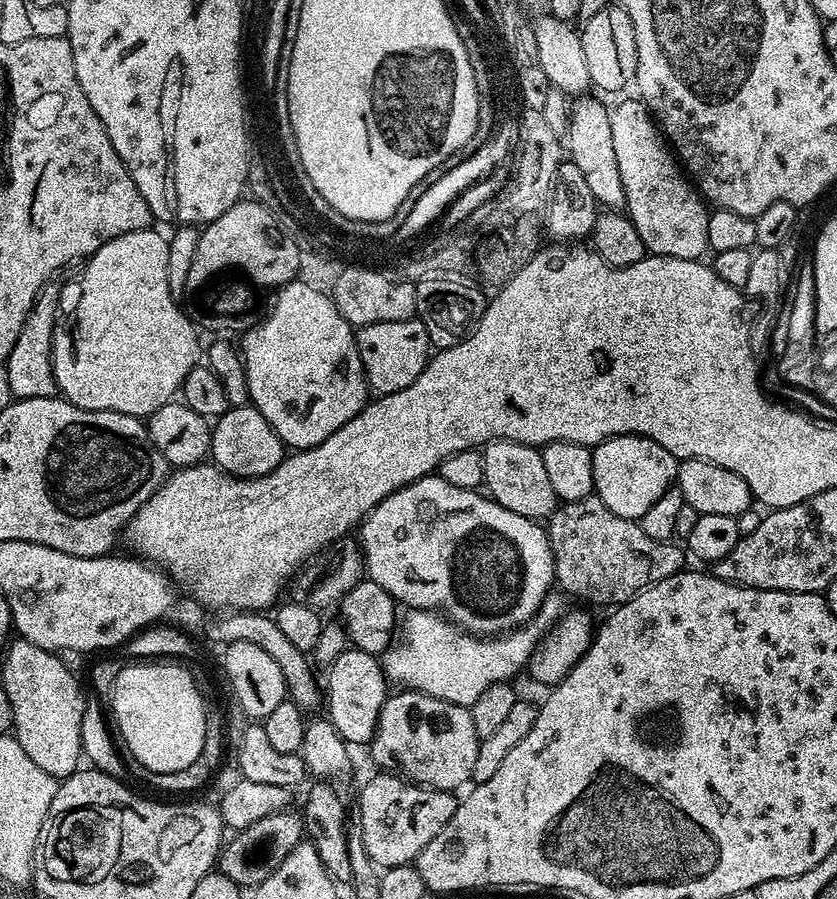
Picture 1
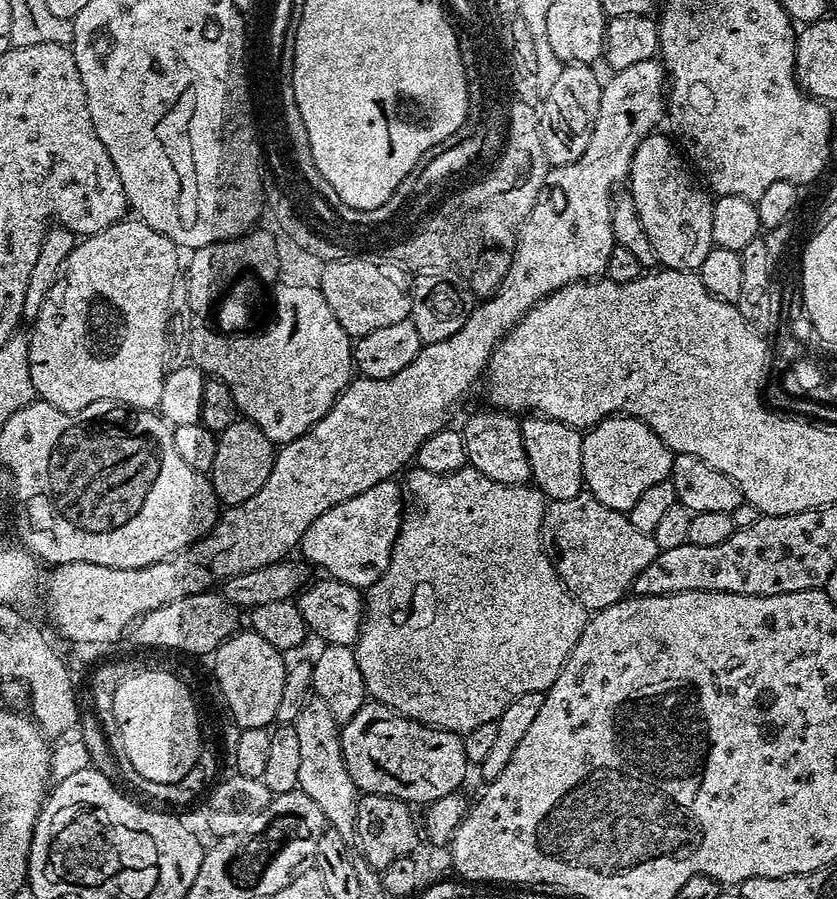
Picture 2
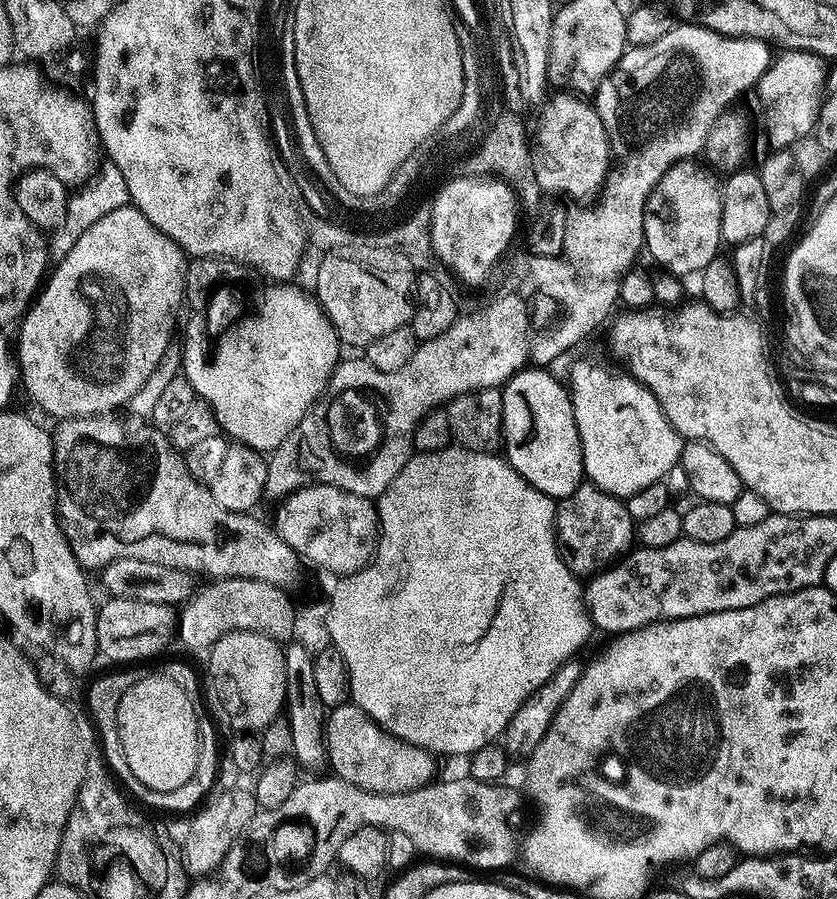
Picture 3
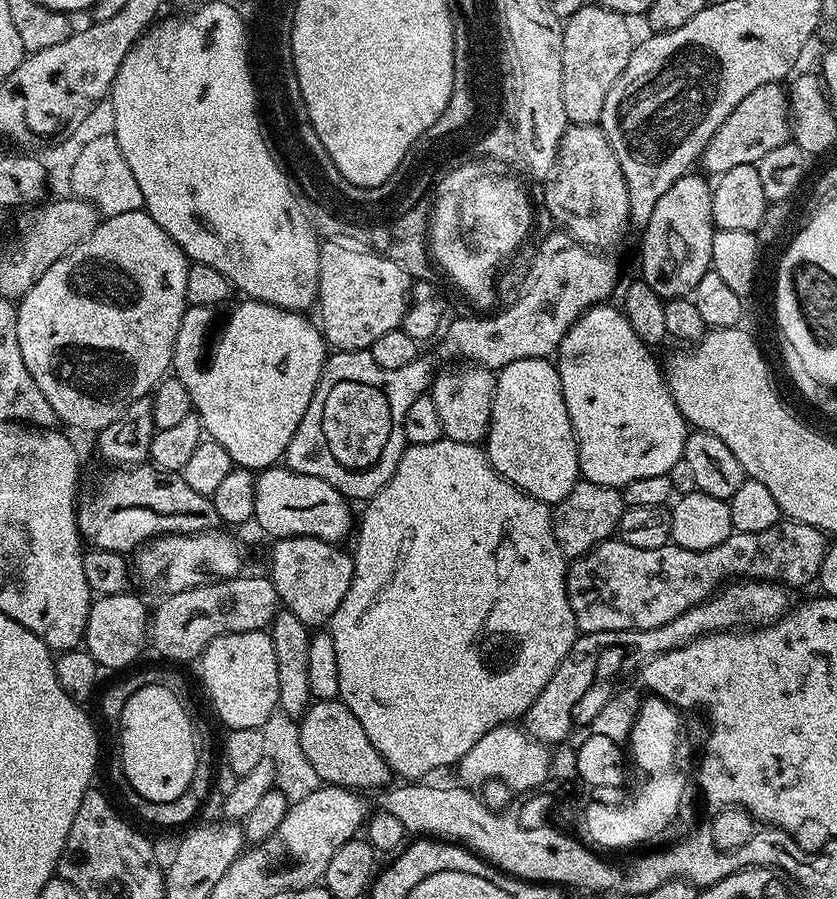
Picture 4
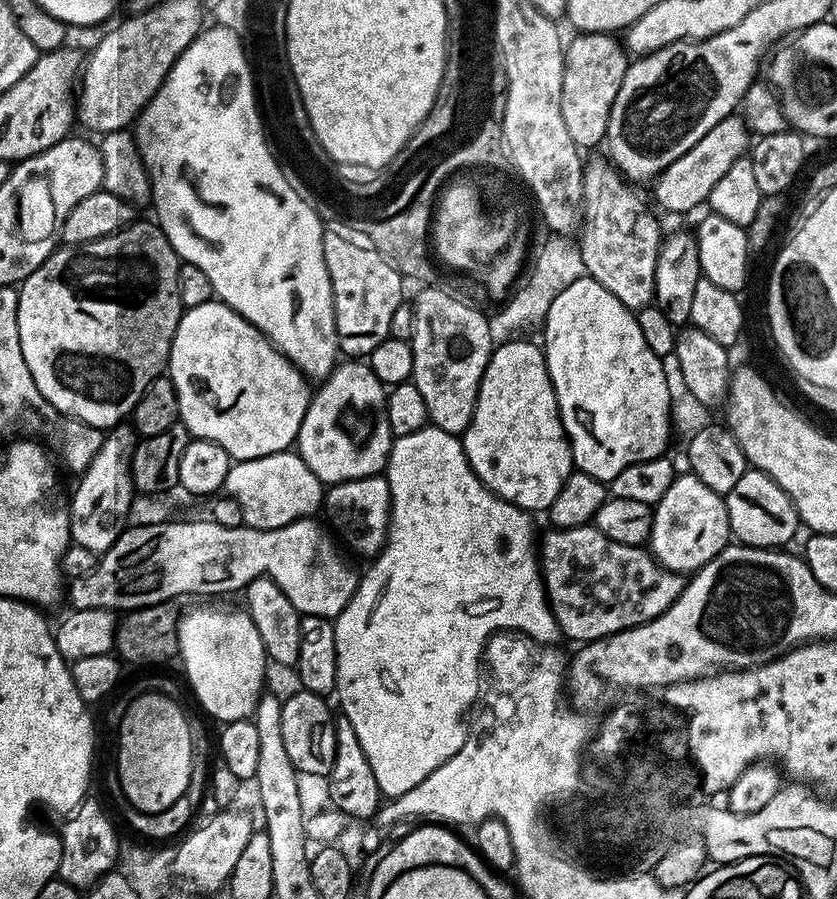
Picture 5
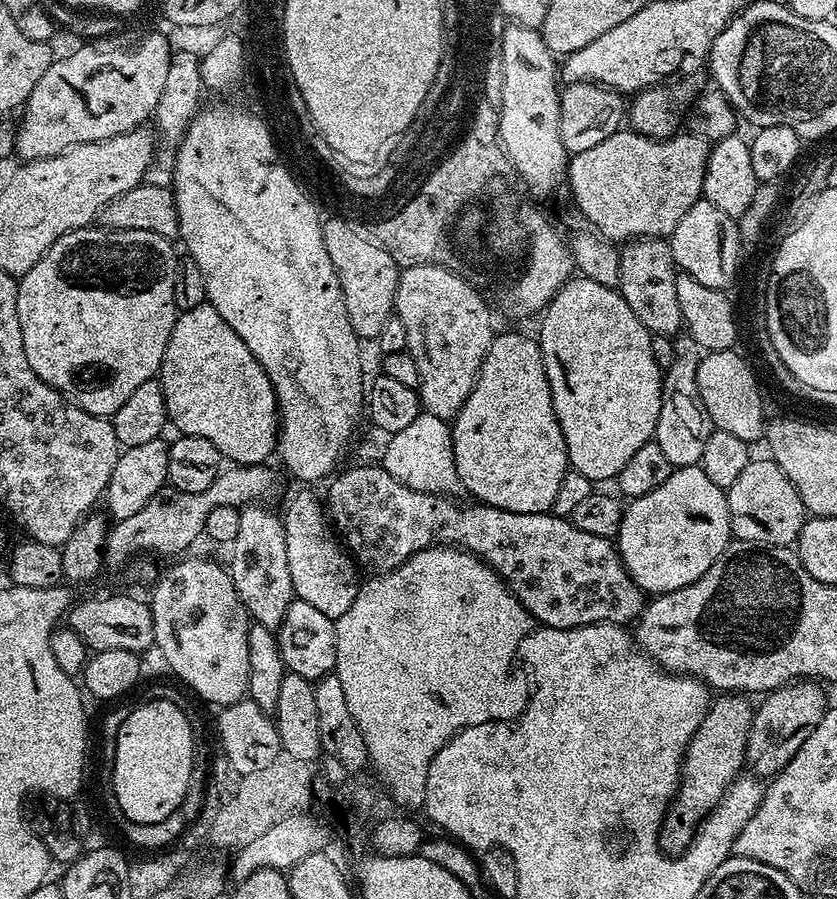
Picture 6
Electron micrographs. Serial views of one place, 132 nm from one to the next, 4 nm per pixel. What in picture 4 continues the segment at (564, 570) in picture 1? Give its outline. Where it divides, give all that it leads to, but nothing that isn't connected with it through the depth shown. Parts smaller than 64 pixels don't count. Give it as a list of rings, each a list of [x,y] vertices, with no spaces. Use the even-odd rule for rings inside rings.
[[[586,479],[577,480],[576,484],[552,508],[552,529],[554,538],[569,561],[586,555],[591,548],[596,548],[604,540],[616,536],[616,527],[625,510],[624,493],[619,488],[607,488]]]

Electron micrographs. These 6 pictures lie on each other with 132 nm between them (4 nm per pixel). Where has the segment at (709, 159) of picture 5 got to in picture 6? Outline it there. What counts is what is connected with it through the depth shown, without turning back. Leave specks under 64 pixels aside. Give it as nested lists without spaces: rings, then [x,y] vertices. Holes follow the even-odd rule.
[[[621,130],[610,134],[610,138],[605,138],[603,142],[598,142],[598,146],[590,146],[590,150],[577,152],[569,159],[568,179],[566,181],[567,191],[572,191],[573,202],[580,207],[581,214],[593,224],[589,225],[591,225],[599,235],[613,242],[631,242],[641,238],[671,237],[674,226],[678,226],[682,214],[686,214],[686,210],[690,210],[690,206],[694,206],[694,202],[701,200],[704,195],[704,175],[706,174],[708,153],[710,151],[709,141],[705,140],[704,137],[695,134],[684,135],[685,134],[677,134],[669,136],[667,140],[654,140],[651,136],[643,136],[641,132],[635,130]]]

